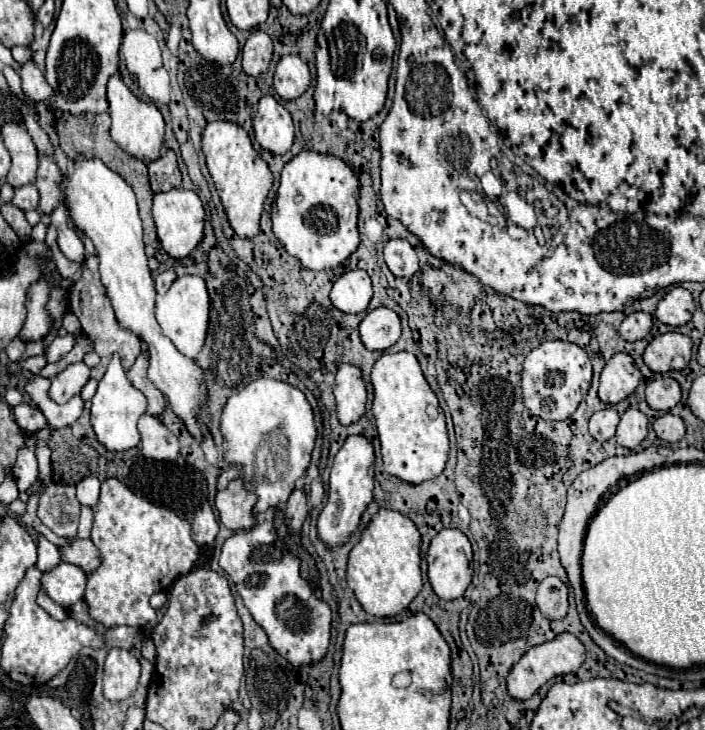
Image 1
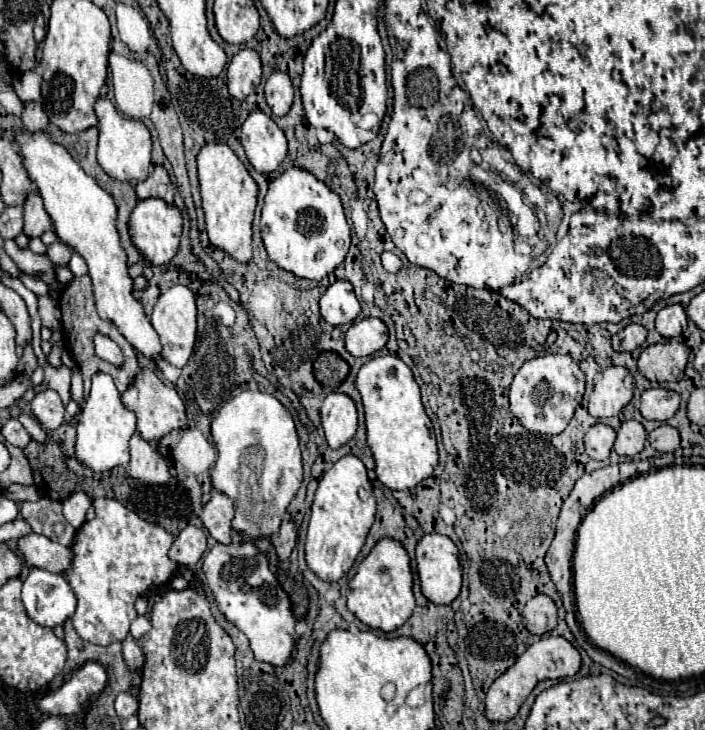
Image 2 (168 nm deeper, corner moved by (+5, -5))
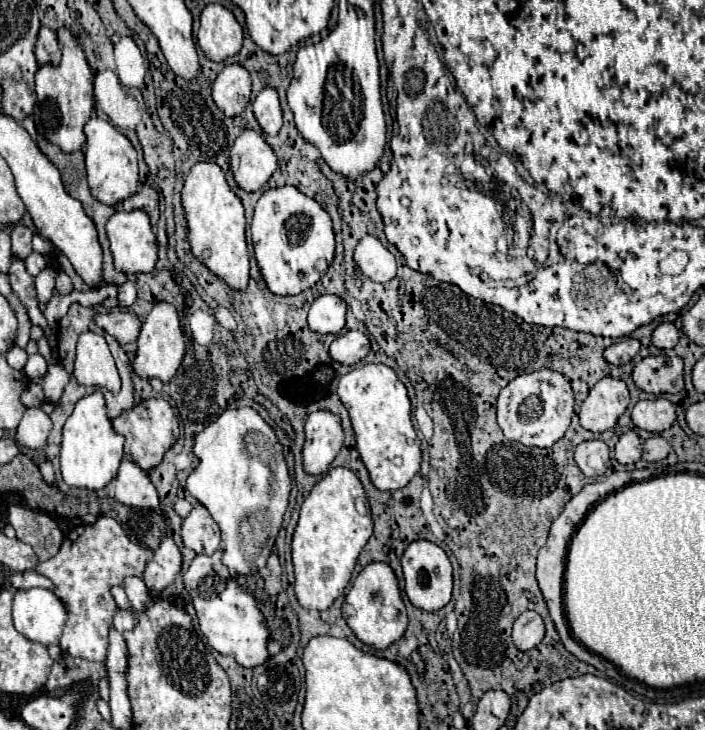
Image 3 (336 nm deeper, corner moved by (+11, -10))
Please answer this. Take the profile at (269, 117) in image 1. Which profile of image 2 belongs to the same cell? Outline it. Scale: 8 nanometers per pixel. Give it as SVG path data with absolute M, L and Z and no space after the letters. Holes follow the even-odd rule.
M252 112L246 118L240 140L250 164L260 174L272 174L288 152L284 132L264 112Z

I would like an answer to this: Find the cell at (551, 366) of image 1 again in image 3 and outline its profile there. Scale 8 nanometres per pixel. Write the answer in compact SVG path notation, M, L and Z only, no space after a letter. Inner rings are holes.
M540 369L534 373L524 373L514 377L498 395L498 425L504 435L512 441L532 447L552 447L564 437L572 413L574 413L574 393L570 381L554 371Z

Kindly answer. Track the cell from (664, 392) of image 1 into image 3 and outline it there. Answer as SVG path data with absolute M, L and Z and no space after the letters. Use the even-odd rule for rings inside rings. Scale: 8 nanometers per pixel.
M662 397L652 401L638 401L632 409L634 425L652 433L662 433L670 429L674 419L676 419L674 405Z

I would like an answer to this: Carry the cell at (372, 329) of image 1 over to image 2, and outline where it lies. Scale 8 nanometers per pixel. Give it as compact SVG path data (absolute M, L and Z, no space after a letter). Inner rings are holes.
M362 318L354 322L344 338L344 346L352 356L372 356L388 342L388 328L378 318Z

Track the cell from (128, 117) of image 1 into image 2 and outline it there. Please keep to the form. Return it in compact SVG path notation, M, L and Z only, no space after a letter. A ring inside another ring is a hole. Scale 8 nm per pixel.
M102 96L96 106L94 106L96 118L98 118L98 164L102 166L102 170L106 174L110 174L112 178L120 180L120 182L130 182L130 184L138 184L142 180L146 180L150 176L150 170L154 170L152 162L150 162L150 148L152 148L152 140L150 140L150 132L148 128L132 118L126 118L124 114L120 114L116 110L116 106Z

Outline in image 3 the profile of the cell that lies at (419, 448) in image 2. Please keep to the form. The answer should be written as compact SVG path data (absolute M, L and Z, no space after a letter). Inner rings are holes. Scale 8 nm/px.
M376 363L356 367L340 379L338 395L350 413L356 433L356 447L372 483L380 491L396 491L406 487L420 471L422 449L420 439L412 427L408 389L396 371Z

